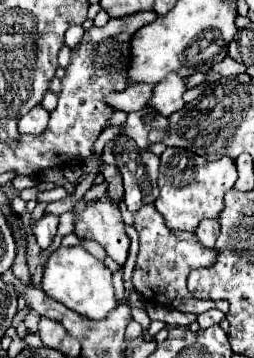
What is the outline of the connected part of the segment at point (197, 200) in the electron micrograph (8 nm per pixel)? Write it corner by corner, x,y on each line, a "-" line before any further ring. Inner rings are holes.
167,148
161,154
159,170
159,198
155,200
157,212
165,218
167,228
195,232
197,224
205,218
217,218
223,208
223,196
233,188
237,180
237,168
231,158
209,162
183,148

